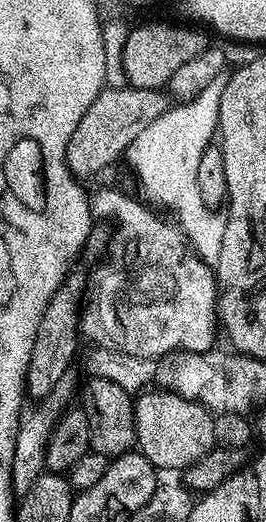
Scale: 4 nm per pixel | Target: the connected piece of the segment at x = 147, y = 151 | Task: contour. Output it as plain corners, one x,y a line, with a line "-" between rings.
218,76
193,99
168,107
161,118
149,122
149,126
145,126
145,130
133,138
125,153
125,161
139,179
142,199
151,206
160,204
164,213
171,212
170,219
186,236
187,243
206,264
212,266
219,263
227,218
222,211
202,201
195,175
201,149
210,145
218,133
221,94
225,94
226,85
227,76

